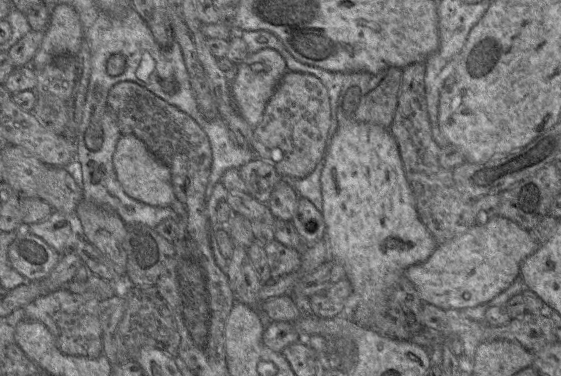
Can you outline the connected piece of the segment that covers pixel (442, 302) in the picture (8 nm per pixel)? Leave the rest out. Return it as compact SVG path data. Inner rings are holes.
M496 215L485 224L476 224L465 233L437 245L424 261L409 266L405 275L423 303L442 309L464 310L492 300L520 276L522 262L540 245L528 230Z

